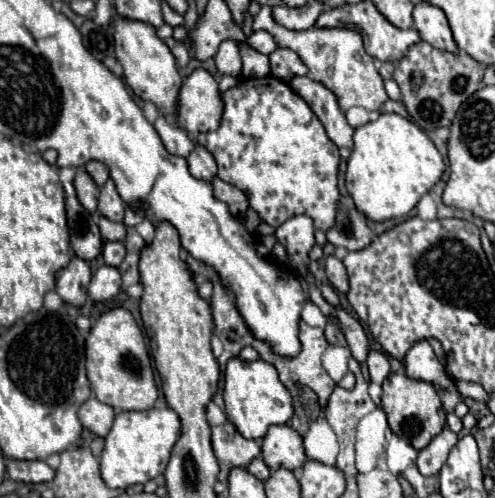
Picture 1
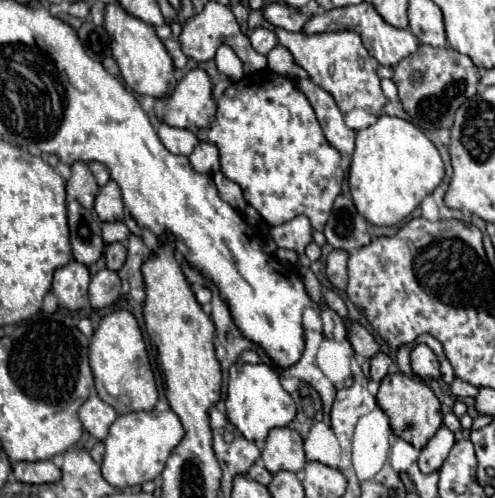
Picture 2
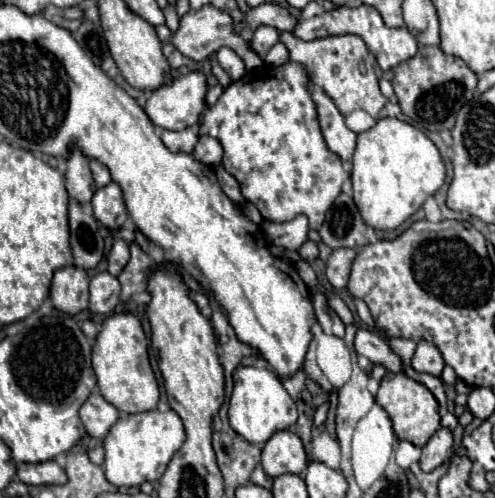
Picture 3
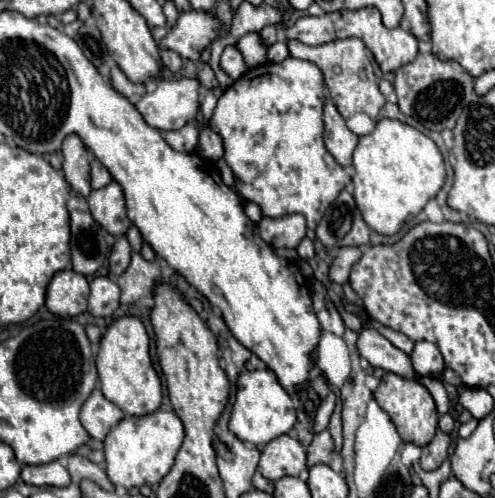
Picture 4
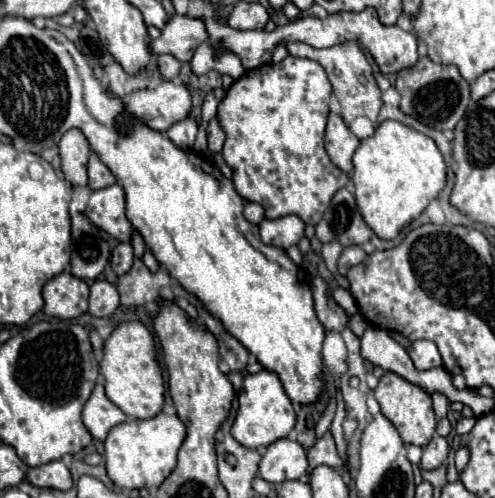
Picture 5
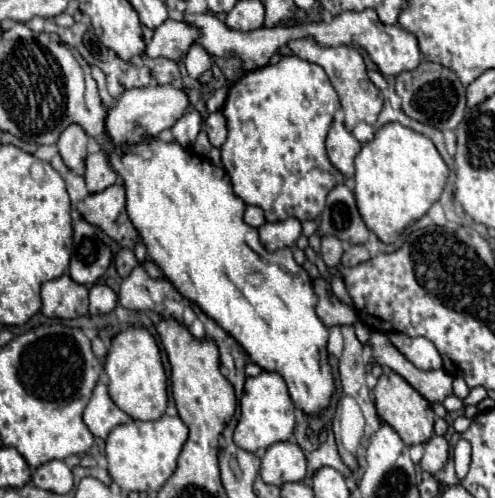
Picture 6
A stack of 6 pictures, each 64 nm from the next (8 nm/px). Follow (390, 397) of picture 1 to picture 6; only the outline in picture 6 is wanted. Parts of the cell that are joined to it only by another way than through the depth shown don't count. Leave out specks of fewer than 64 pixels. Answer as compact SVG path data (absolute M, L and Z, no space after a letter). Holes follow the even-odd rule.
M384 370L384 374L378 378L378 384L374 386L374 402L376 402L376 414L378 418L392 426L398 436L404 440L404 444L412 446L412 444L424 444L428 442L428 438L434 434L434 412L432 406L428 404L426 398L422 398L402 376L398 376L392 370Z

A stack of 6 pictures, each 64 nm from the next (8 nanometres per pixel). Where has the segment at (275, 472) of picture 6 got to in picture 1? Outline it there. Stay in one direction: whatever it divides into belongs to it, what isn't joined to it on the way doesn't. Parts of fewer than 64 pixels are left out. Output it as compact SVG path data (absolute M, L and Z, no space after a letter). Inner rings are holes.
M288 424L270 426L262 444L262 460L270 470L298 470L306 462L302 436Z

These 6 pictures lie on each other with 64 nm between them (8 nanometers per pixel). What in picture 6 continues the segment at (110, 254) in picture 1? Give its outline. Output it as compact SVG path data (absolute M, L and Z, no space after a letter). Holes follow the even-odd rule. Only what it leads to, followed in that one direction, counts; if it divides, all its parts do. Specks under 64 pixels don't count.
M120 250L120 252L116 254L114 266L116 266L116 270L118 270L118 274L120 274L122 278L126 278L136 264L138 264L138 260L136 260L136 256L134 256L132 250Z

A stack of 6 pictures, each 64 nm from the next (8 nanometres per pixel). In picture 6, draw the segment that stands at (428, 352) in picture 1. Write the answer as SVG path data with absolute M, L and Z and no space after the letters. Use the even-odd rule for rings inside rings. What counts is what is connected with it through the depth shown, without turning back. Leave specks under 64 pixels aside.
M390 332L388 340L394 348L398 348L416 368L420 370L436 370L442 368L442 358L436 352L436 346L426 338L410 338L398 332Z

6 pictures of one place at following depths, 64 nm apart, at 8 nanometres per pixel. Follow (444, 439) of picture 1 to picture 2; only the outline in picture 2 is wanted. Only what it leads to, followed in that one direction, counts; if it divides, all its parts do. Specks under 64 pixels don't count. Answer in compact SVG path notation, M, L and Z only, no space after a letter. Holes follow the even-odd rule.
M442 426L432 438L430 442L422 448L422 454L418 458L418 466L424 474L430 474L430 472L436 472L440 470L440 466L444 464L444 460L448 458L448 452L450 448L454 446L454 434Z

